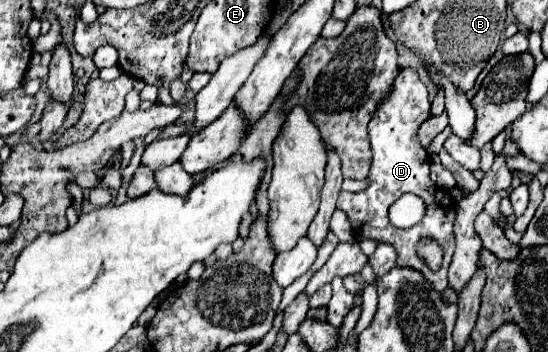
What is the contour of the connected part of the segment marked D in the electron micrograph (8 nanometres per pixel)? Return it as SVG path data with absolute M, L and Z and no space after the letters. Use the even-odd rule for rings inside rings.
M402 69L394 81L392 93L380 103L380 107L376 109L376 113L368 125L370 145L372 145L372 155L374 155L370 175L368 175L370 187L364 193L340 193L338 209L342 209L348 215L352 229L356 231L356 235L360 239L372 239L376 243L392 245L396 249L396 255L398 255L396 265L398 267L412 267L414 271L420 271L426 277L426 281L440 293L440 297L444 301L448 301L444 297L444 289L448 285L446 273L448 273L448 265L450 265L452 255L454 255L454 241L456 241L454 239L456 201L448 191L444 191L436 183L432 183L428 153L416 137L418 127L428 117L430 117L430 99L428 99L426 85L420 81L420 77L414 69ZM404 193L418 195L426 205L424 219L418 225L410 227L408 231L394 227L388 219L390 205L396 199L400 199ZM422 237L438 239L442 249L444 249L444 263L442 263L442 269L438 273L424 267L424 263L416 257L416 245Z

